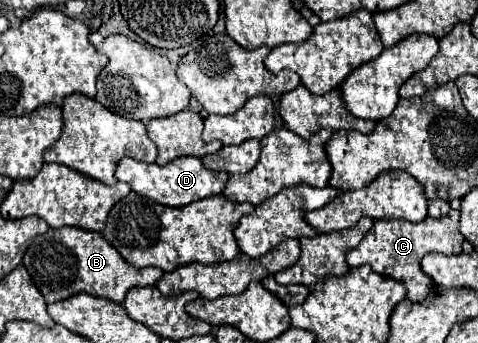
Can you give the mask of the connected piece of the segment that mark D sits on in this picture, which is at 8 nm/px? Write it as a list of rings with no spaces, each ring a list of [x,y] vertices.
[[[131,157],[121,159],[115,171],[115,177],[119,181],[125,181],[127,185],[131,185],[131,189],[147,199],[153,199],[161,205],[167,207],[183,207],[189,205],[193,201],[211,197],[211,195],[219,195],[229,179],[227,173],[223,171],[209,171],[205,169],[205,165],[201,163],[199,157],[177,157],[175,161],[171,161],[169,165],[157,165],[157,163],[141,163],[135,161]]]

